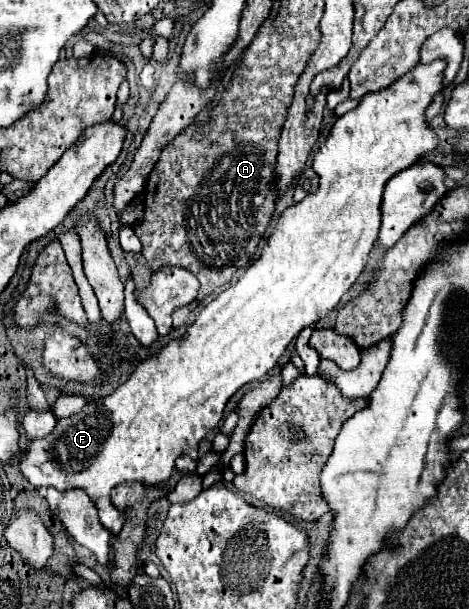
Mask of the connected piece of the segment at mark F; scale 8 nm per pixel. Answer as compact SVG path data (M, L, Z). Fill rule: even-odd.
M438 58L430 64L416 64L410 72L406 72L404 76L400 76L396 82L392 82L388 88L376 92L376 94L368 94L360 100L360 104L350 110L346 116L338 118L336 124L332 126L332 132L330 136L326 138L326 142L320 146L320 150L316 152L314 156L314 164L312 164L312 170L318 174L320 178L320 188L318 188L318 194L314 196L308 196L306 200L302 200L300 204L294 204L290 208L286 208L282 212L282 216L278 218L276 222L276 228L272 230L270 238L266 240L264 248L262 248L262 254L258 260L254 260L254 264L248 266L248 270L244 272L244 276L230 288L226 288L224 292L220 292L210 304L206 304L206 308L200 312L200 316L196 318L196 322L188 328L188 332L180 338L180 340L172 340L168 346L164 346L162 350L158 350L154 356L150 356L148 360L144 360L142 364L136 366L136 370L132 372L132 376L128 378L126 384L118 386L118 390L114 390L110 396L106 398L100 398L98 402L90 402L86 404L80 412L76 412L74 416L68 416L68 418L62 418L56 422L54 430L44 436L42 440L30 440L28 442L28 448L18 456L18 464L20 464L20 472L28 476L30 484L36 486L36 488L46 488L46 486L54 486L56 490L64 492L68 488L82 488L88 492L88 496L92 498L92 502L96 504L98 508L98 516L100 516L100 522L104 524L106 530L118 534L124 526L124 514L118 512L112 502L110 502L110 490L112 486L118 486L118 484L124 484L124 482L130 482L130 480L138 480L138 482L144 482L144 484L160 484L164 480L168 480L168 476L172 474L174 470L174 460L180 456L180 454L196 454L198 456L198 444L200 440L218 426L218 422L222 420L222 412L224 412L224 406L226 402L230 400L230 396L244 384L252 382L252 380L260 380L264 378L276 364L278 360L282 358L282 354L286 352L288 344L294 340L294 336L300 334L302 328L318 322L320 318L328 316L334 306L340 302L342 294L356 282L356 278L360 276L366 260L368 260L368 254L370 250L374 248L376 244L376 238L378 238L378 230L380 230L380 202L382 202L382 192L384 192L384 186L386 182L396 176L402 168L408 168L410 164L414 164L418 158L430 154L432 150L438 148L440 140L434 132L424 132L428 128L428 122L426 122L426 108L432 104L434 96L442 90L442 80L444 80L444 68L446 68L446 60Z

